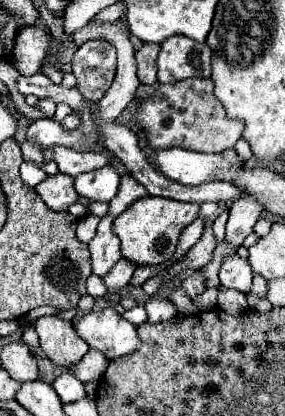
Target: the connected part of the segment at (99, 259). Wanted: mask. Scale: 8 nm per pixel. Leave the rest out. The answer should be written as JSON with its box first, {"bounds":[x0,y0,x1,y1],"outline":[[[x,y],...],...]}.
{"bounds":[88,217,120,277],"outline":[[[102,217],[96,237],[88,243],[90,259],[92,259],[92,273],[104,277],[120,259],[120,239],[112,231],[114,217]]]}

